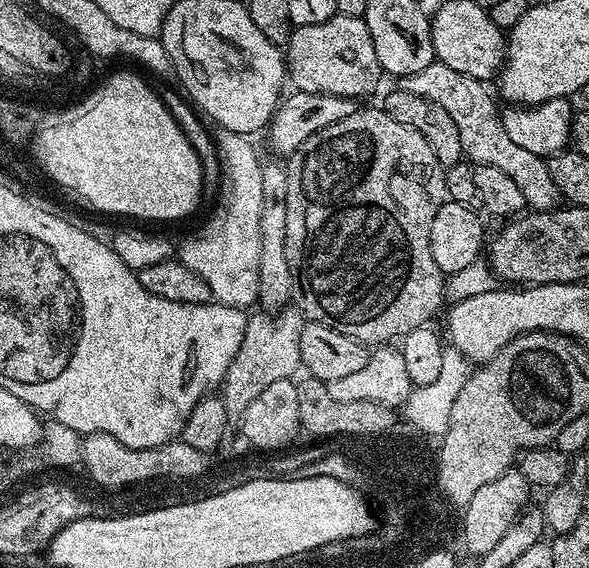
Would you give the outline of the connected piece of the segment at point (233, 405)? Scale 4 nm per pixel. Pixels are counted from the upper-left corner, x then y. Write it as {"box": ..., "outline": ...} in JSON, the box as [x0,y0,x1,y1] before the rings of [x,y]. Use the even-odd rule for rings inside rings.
{"box":[222,308,305,420],"outline":[[[285,308],[275,316],[268,312],[256,312],[256,315],[253,313],[249,317],[244,343],[230,364],[228,377],[222,386],[224,407],[229,419],[236,420],[243,416],[254,396],[266,392],[274,380],[292,378],[295,370],[301,369],[300,333],[305,325],[305,319],[296,308]]]}

